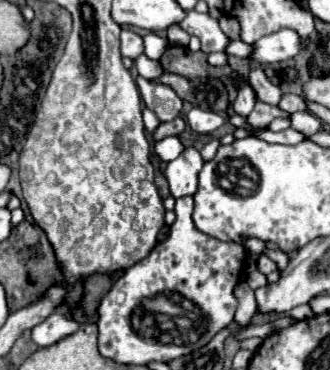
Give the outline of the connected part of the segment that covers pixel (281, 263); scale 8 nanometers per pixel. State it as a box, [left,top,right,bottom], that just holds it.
[264,247,290,271]

